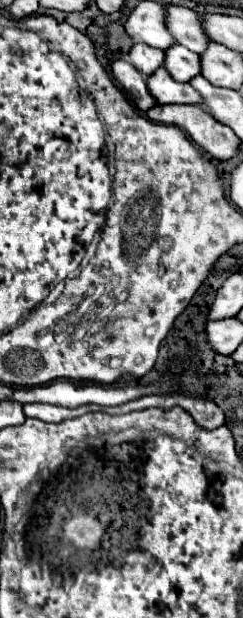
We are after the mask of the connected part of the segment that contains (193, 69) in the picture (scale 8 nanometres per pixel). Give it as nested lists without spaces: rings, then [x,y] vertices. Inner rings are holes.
[[[176,44],[166,50],[166,60],[164,60],[166,70],[172,74],[174,80],[178,82],[188,82],[190,78],[198,76],[202,66],[200,66],[200,56],[186,50],[184,46]]]

